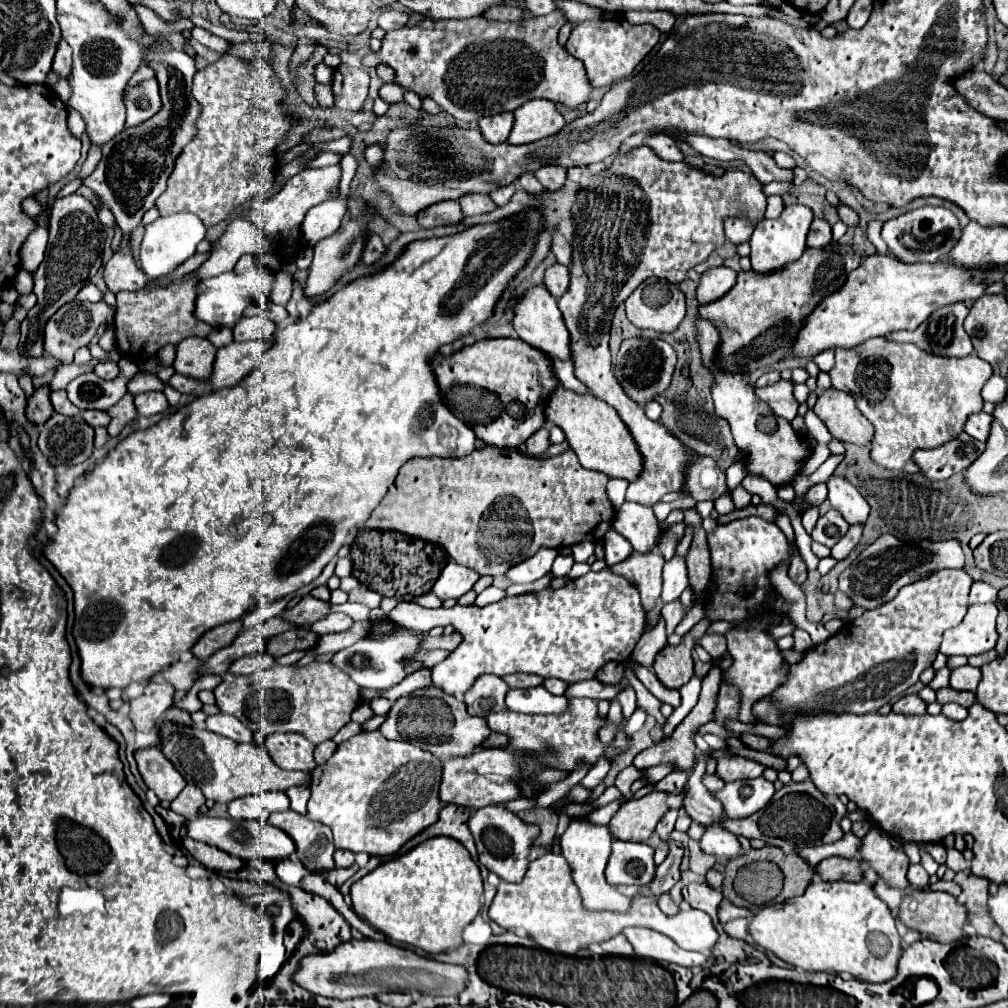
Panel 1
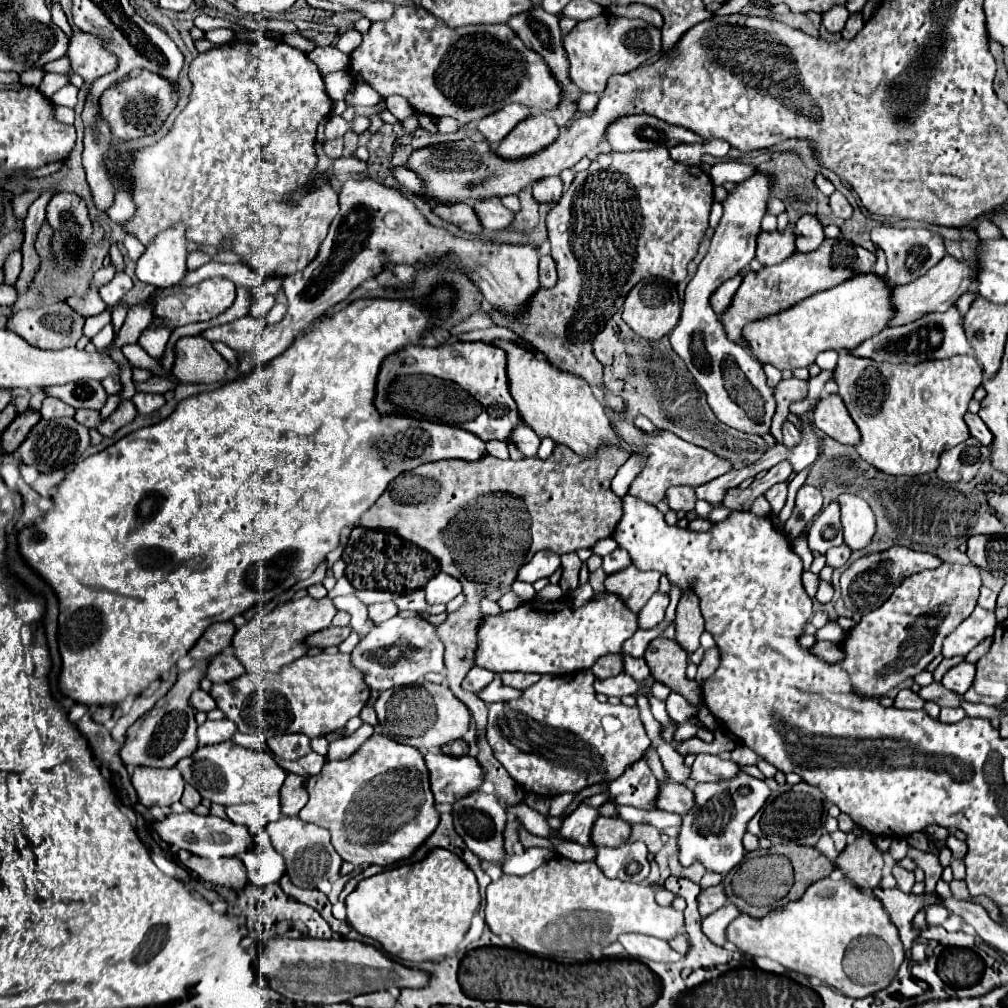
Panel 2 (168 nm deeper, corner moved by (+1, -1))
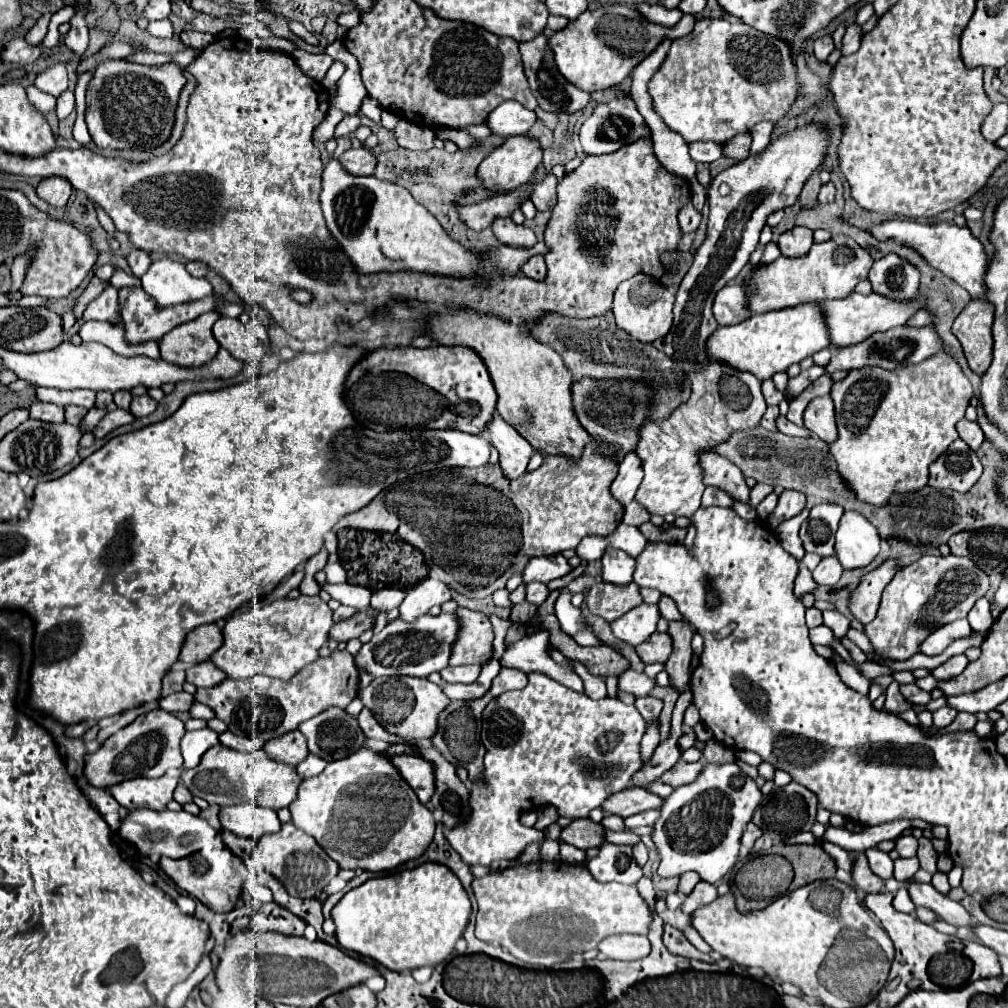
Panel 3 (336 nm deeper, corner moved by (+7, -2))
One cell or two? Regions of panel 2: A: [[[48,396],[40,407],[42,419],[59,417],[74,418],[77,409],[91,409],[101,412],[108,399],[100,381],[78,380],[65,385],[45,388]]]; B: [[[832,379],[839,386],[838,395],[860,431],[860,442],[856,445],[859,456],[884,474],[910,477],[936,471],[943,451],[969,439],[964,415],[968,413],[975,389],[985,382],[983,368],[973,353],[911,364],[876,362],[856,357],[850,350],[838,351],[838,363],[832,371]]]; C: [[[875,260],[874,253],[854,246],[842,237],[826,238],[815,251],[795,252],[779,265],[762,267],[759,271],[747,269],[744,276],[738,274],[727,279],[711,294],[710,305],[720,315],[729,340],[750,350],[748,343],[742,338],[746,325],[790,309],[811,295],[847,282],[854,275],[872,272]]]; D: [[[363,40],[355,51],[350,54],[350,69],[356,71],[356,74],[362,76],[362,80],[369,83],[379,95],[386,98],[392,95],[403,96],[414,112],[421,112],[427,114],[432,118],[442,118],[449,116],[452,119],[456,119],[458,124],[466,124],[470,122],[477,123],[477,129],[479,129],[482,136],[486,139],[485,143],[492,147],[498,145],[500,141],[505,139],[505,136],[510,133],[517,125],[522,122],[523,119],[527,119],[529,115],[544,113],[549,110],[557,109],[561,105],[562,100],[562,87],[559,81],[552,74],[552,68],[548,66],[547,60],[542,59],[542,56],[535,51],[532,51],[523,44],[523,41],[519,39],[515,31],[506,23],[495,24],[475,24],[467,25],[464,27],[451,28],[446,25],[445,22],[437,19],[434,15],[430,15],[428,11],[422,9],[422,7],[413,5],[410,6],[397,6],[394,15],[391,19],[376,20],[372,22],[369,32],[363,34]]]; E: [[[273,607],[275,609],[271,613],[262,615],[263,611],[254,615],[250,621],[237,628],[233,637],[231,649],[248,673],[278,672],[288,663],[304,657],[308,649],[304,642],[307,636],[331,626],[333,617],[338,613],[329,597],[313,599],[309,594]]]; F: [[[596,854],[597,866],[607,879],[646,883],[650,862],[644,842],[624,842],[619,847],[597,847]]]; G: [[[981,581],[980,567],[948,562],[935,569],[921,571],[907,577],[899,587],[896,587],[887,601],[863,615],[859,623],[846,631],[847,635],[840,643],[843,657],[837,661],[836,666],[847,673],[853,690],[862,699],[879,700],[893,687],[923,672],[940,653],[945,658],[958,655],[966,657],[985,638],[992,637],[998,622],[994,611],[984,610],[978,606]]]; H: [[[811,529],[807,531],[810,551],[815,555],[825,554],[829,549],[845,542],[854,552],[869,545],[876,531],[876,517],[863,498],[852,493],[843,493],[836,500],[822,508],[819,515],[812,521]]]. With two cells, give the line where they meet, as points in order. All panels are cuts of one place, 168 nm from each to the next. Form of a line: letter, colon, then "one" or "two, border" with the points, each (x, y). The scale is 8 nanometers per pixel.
A: two, border (48, 396), (61, 398), (68, 405), (76, 409)
B: one
C: two, border (743, 276), (729, 304), (720, 315)
D: two, border (532, 113), (523, 104), (511, 102), (483, 116), (476, 122)
E: one
F: one
G: two, border (977, 606), (942, 641), (941, 652)
H: two, border (836, 500), (840, 521), (844, 541)

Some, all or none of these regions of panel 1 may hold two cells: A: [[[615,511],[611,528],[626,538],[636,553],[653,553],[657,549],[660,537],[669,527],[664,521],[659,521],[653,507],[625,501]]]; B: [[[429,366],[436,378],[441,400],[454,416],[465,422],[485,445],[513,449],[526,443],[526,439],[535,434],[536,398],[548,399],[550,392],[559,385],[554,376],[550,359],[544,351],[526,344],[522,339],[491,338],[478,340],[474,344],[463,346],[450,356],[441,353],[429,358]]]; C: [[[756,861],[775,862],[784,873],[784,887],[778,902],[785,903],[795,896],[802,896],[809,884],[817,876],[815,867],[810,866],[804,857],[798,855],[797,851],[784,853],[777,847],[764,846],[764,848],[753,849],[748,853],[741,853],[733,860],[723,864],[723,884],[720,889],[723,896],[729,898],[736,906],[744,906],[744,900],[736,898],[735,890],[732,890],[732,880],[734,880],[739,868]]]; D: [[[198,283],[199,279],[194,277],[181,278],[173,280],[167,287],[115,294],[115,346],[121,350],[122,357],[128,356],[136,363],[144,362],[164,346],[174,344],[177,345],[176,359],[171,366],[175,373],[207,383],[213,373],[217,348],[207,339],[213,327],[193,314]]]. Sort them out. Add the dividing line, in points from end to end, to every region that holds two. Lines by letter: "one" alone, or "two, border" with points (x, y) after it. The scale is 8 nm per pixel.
A: one
B: one
C: one
D: two, border (206, 338), (203, 336), (189, 336), (182, 339), (177, 345)

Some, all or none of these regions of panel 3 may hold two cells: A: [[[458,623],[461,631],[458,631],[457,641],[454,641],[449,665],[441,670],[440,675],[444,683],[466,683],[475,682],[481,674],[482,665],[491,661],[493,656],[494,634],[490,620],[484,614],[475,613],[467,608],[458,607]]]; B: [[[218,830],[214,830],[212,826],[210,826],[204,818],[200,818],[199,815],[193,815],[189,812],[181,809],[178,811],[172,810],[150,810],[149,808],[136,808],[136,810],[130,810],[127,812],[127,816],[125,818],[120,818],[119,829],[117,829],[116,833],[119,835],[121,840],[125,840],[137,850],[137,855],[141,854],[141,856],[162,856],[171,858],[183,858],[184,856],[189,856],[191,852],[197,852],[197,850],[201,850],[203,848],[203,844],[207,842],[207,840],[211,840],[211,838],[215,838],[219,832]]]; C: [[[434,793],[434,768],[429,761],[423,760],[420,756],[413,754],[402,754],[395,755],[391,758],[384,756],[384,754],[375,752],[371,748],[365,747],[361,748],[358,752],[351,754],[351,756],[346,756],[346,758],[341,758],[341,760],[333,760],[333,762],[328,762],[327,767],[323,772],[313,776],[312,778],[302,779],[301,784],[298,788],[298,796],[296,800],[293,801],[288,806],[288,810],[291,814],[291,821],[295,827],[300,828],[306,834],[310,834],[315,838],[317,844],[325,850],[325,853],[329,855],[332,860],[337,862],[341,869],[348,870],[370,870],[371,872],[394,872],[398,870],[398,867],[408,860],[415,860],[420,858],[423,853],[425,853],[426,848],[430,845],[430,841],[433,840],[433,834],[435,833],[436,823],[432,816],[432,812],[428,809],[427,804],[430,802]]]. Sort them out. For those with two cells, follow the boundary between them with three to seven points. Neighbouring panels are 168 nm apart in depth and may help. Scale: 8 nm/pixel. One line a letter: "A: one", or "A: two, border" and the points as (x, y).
A: two, border (449, 665), (465, 664), (481, 665)
B: one
C: two, border (390, 758), (389, 760), (399, 775), (415, 793), (416, 797), (426, 805)

